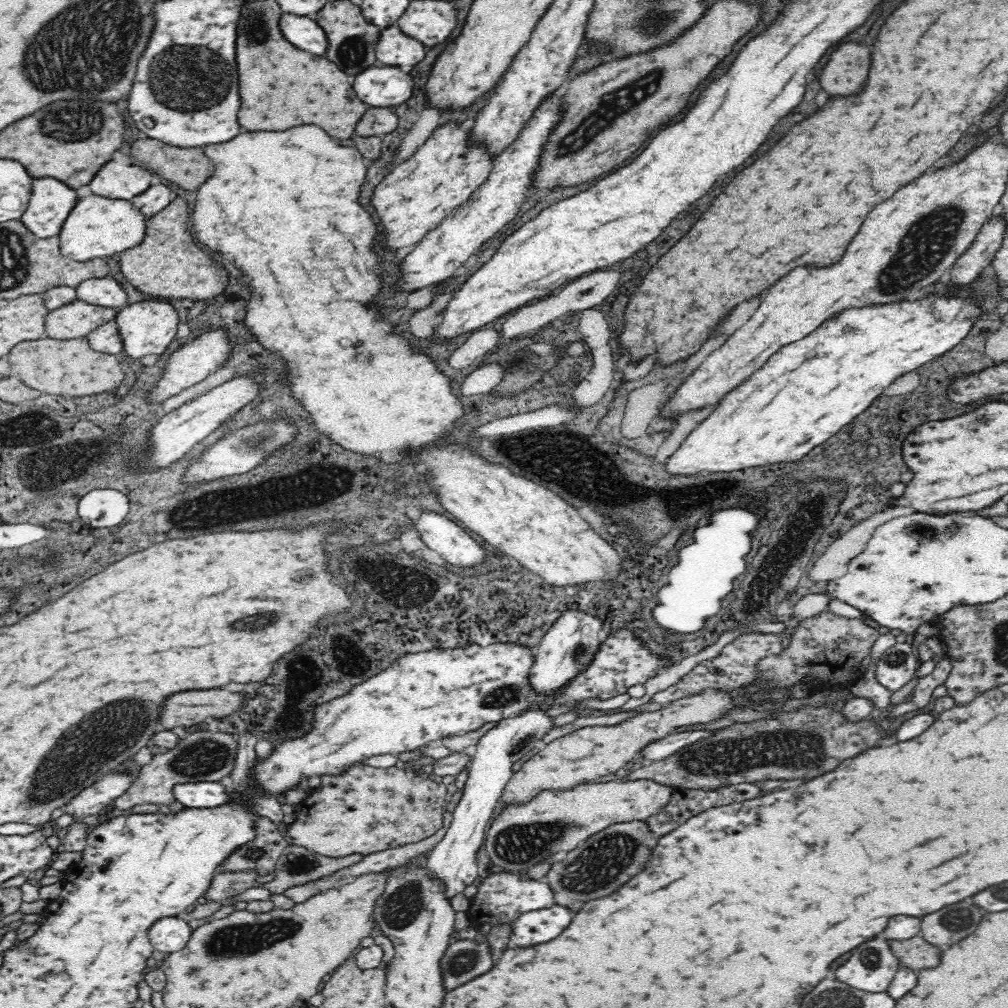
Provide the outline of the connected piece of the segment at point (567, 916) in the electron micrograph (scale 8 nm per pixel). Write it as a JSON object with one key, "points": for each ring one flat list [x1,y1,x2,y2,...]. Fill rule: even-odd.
{"points":[[560,904,520,914,510,923,510,941,516,946,532,946,554,940,568,928,572,918,574,912]]}

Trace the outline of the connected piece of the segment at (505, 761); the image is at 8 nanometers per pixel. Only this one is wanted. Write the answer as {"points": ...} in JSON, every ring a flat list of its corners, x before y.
{"points":[[530,708,524,714,500,720,498,724,488,728,480,737,478,744,472,748,473,758,468,771,469,776,463,788,461,799,452,813,450,826,443,839,434,850,425,856,426,867,446,884,447,896,454,898,458,892,464,891,470,884,477,882,478,863,476,853,482,846,488,824,496,815,502,792,510,778,514,776,512,766,522,760,528,752,538,752,546,746,543,736,549,731,552,719,548,719,546,710]]}

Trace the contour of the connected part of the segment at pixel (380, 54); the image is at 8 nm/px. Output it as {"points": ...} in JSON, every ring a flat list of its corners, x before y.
{"points":[[394,24,381,31,375,55,379,64,409,71,424,60,427,51,422,43,406,36]]}

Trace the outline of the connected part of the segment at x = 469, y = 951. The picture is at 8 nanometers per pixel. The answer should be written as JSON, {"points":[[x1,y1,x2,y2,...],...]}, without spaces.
{"points":[[458,940,449,944,440,959,442,990,454,990,492,968,492,950,488,942]]}

